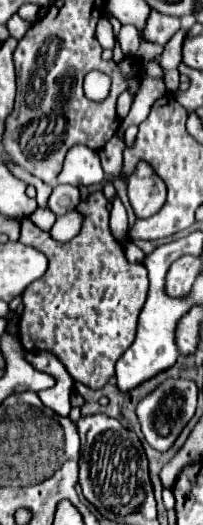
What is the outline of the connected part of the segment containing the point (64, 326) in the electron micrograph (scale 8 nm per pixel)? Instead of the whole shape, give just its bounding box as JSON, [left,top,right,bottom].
[18,192,148,390]

